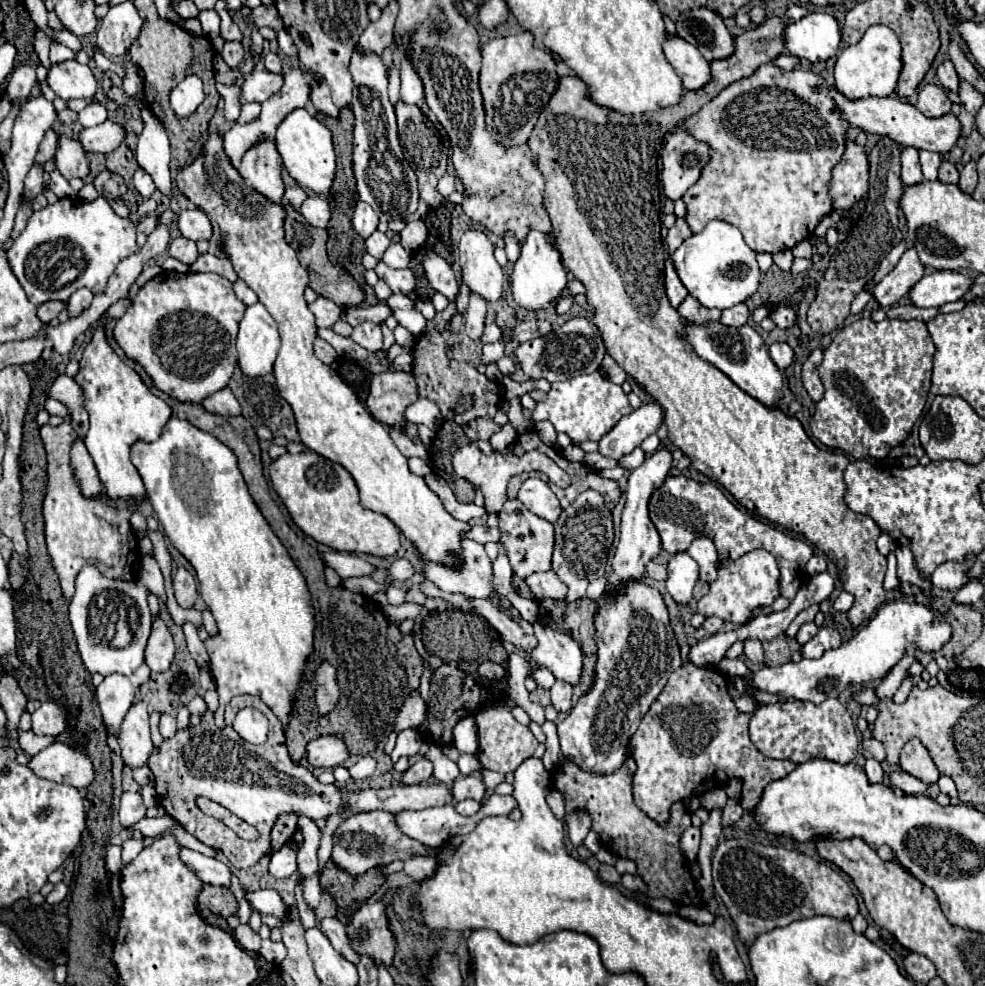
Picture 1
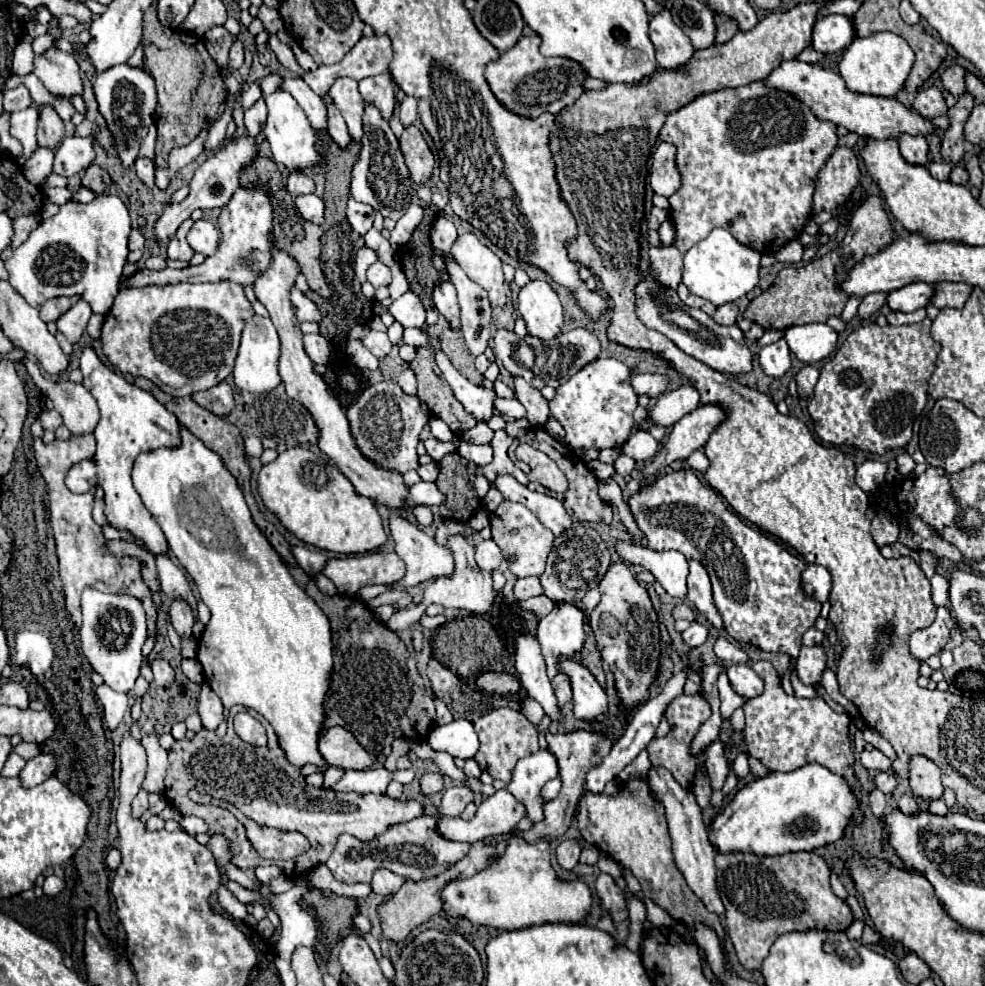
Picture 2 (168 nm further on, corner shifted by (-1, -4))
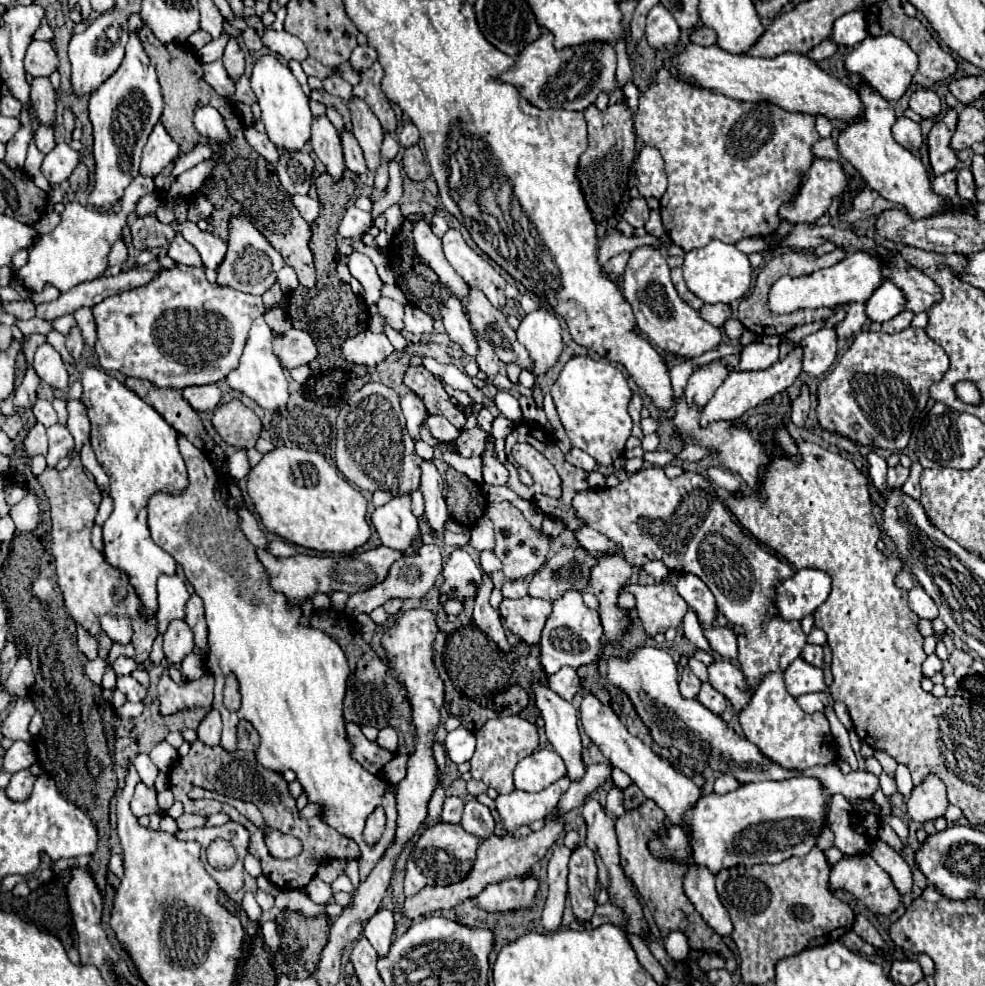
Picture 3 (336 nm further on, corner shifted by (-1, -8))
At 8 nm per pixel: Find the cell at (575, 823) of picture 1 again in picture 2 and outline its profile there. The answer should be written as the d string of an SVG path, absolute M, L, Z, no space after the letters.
M570 839L566 843L560 843L558 849L556 849L556 857L558 857L558 863L564 867L564 869L574 869L578 859L580 859L580 845L576 839Z

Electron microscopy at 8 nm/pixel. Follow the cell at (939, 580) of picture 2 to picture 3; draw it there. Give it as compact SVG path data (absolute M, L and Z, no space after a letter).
M914 585L910 591L908 591L908 605L910 609L922 617L922 619L936 619L938 617L938 609L936 609L936 603L932 601L932 597L920 587L920 585Z

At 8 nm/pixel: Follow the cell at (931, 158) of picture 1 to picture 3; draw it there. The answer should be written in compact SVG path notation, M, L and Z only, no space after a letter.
M948 171L944 175L934 177L932 189L936 189L936 193L940 193L940 197L952 197L952 201L958 201L958 193L956 193L956 173L954 171Z

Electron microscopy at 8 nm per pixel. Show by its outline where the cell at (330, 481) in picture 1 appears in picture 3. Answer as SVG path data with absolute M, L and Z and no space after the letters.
M276 447L250 469L246 489L266 531L294 545L346 553L370 539L366 499L320 453L300 447Z

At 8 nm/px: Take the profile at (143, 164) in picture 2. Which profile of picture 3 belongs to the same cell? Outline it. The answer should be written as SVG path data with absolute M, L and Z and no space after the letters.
M158 121L154 131L148 137L148 143L142 149L142 165L140 175L156 177L162 169L166 169L180 155L180 145L166 133L164 125Z

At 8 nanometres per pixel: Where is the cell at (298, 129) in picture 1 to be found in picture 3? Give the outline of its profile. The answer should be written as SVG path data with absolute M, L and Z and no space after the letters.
M262 55L254 63L252 69L252 79L250 79L252 91L256 93L258 105L262 109L262 123L268 131L270 141L278 149L286 151L300 151L306 141L310 139L310 123L312 123L312 113L310 113L310 103L306 93L302 91L300 83L292 75L290 67L282 63L274 55Z

